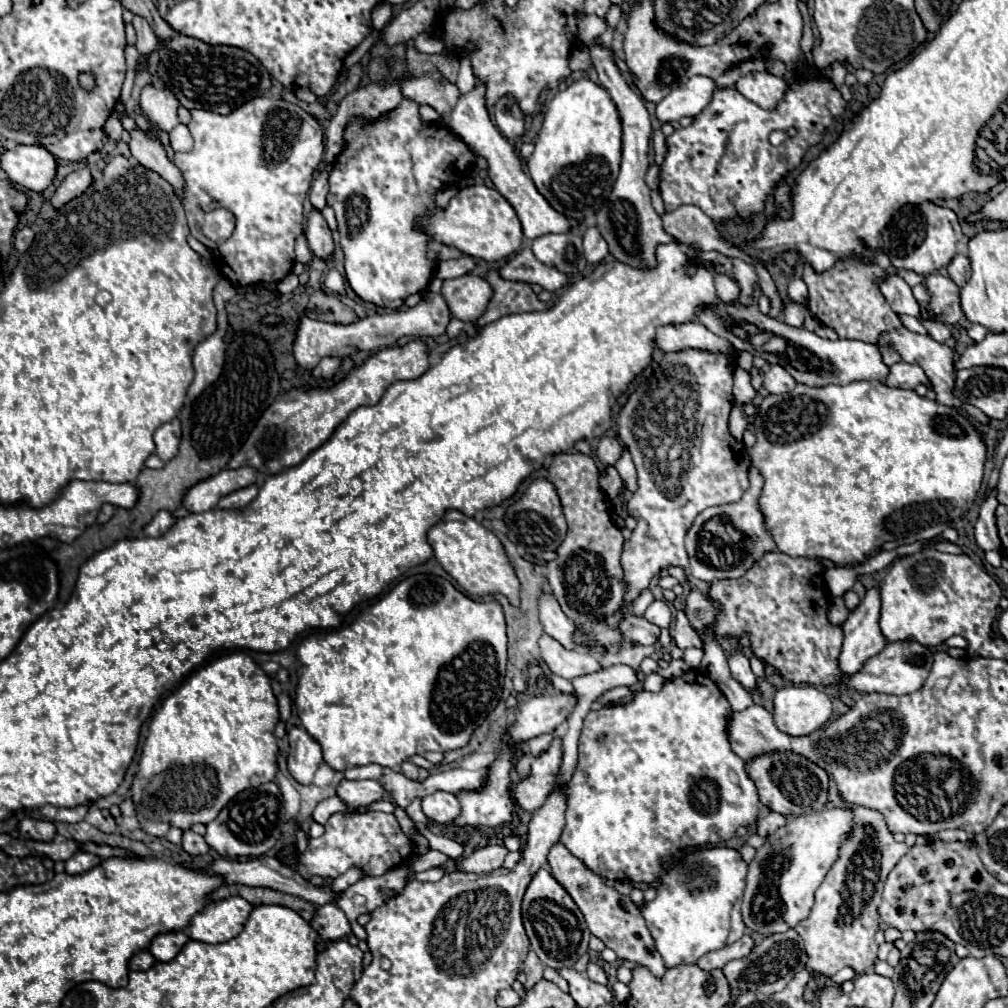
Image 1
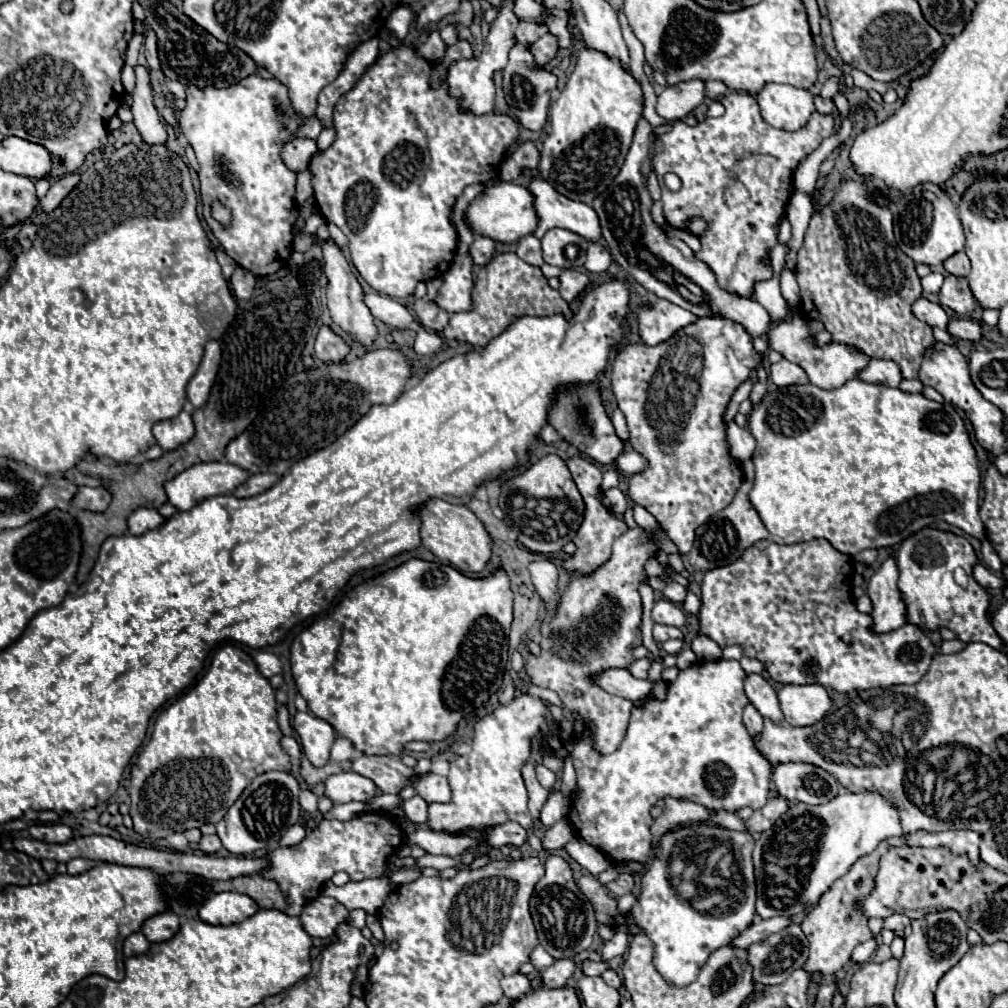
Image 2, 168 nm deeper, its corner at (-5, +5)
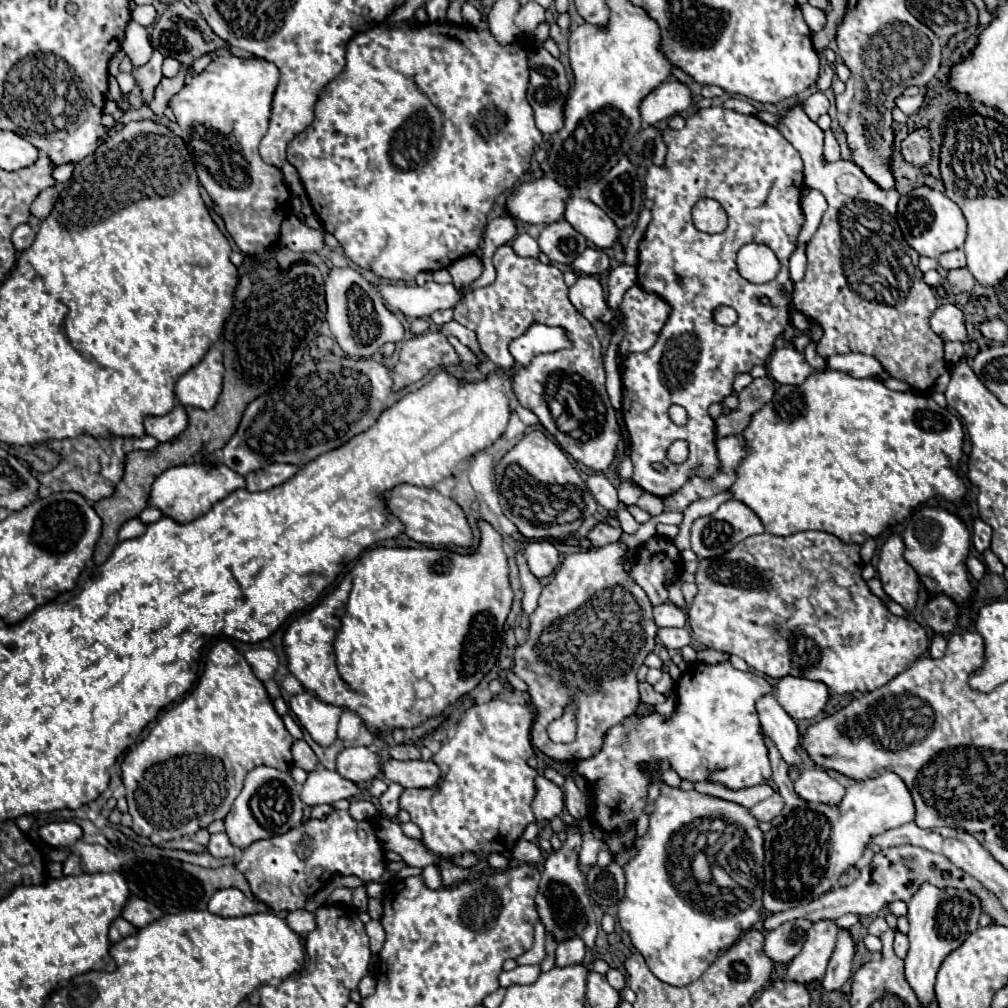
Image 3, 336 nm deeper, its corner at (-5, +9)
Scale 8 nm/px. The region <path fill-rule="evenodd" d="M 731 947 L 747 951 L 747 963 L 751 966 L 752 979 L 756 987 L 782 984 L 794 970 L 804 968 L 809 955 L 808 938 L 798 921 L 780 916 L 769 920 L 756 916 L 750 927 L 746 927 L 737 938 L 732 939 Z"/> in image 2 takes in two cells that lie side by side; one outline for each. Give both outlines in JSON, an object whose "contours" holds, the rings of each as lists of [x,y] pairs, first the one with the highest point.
{"contours":[[[[756,916],[750,927],[746,927],[745,931],[739,934],[737,938],[732,939],[731,947],[741,948],[747,951],[751,944],[766,940],[768,936],[771,936],[775,932],[780,932],[780,930],[789,926],[791,922],[793,920],[786,917],[775,916],[775,918],[764,920]]],[[[798,921],[768,936],[766,940],[751,944],[747,949],[747,963],[751,966],[756,987],[775,986],[787,980],[794,970],[803,969],[808,960],[809,942]]]]}

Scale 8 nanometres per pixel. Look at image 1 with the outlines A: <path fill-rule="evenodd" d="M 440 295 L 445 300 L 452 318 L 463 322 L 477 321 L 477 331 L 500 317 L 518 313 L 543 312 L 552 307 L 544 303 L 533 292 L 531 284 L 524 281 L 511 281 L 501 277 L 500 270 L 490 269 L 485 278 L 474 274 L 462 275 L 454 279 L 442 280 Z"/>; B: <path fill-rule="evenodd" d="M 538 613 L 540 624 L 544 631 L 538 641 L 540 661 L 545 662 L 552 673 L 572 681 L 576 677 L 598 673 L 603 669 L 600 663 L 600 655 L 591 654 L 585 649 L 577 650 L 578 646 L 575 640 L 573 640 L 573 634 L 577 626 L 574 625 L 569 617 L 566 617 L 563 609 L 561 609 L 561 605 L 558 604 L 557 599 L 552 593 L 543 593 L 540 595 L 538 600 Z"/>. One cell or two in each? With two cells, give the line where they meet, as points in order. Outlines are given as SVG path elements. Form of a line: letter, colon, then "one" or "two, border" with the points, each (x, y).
A: two, border (484, 279), (488, 282), (492, 294), (477, 320)
B: two, border (544, 631), (565, 648), (577, 650)

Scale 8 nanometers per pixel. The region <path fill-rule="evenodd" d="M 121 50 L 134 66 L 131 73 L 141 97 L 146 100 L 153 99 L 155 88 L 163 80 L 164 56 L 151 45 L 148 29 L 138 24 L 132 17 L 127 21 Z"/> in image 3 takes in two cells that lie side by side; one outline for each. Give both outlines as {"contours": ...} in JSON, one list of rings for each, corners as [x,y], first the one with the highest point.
{"contours":[[[[132,17],[127,21],[121,50],[130,58],[133,66],[147,64],[154,52],[148,29],[138,24]]],[[[154,50],[147,64],[134,66],[134,68],[132,68],[131,73],[134,77],[134,83],[136,87],[139,88],[143,99],[153,99],[155,88],[158,87],[158,84],[163,80],[163,60],[164,56],[162,56],[160,52]]]]}

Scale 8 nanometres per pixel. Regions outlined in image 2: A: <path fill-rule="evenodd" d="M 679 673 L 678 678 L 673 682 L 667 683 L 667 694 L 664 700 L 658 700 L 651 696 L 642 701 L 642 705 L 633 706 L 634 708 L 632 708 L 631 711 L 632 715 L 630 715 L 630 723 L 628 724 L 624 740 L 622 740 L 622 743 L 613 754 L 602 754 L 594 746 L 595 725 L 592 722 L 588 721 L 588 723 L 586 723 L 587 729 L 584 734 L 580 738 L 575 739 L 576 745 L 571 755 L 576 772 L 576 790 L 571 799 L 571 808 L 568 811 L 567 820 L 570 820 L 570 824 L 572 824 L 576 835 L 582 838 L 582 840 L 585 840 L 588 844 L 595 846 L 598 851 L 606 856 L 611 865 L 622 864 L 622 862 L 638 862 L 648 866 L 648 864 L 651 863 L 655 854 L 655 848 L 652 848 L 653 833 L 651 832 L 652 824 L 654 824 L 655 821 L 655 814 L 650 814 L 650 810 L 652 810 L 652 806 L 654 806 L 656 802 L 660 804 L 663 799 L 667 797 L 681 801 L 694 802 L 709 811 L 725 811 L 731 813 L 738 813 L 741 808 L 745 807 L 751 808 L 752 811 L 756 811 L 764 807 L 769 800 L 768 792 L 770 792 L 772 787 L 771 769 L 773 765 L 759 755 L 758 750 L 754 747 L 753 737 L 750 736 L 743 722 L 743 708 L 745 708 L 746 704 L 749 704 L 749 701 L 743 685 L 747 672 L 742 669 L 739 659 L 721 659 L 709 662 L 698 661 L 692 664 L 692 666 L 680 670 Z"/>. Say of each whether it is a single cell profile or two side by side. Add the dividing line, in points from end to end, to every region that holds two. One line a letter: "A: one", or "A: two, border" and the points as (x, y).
A: one

